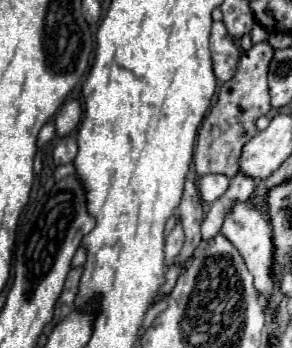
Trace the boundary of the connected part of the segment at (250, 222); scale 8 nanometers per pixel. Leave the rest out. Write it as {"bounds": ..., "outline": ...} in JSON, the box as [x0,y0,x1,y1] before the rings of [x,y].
{"bounds":[220,198,274,298],"outline":[[[248,198],[242,202],[232,202],[230,210],[224,216],[224,224],[220,228],[220,232],[238,248],[238,252],[242,254],[250,274],[254,276],[254,286],[262,292],[264,298],[270,298],[274,294],[274,280],[270,276],[270,266],[272,266],[272,236],[270,236],[270,226],[268,220],[264,218],[262,210],[256,208],[256,204]]]}

